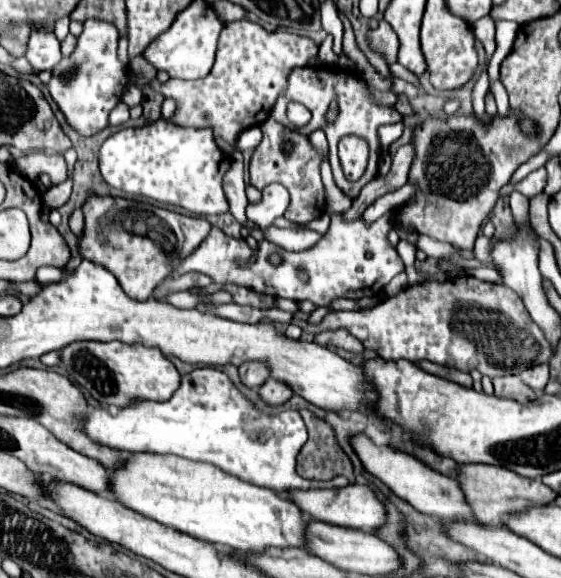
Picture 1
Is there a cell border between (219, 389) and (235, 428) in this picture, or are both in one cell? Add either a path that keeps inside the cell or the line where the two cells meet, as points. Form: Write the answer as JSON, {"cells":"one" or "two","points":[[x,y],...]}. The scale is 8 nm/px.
{"cells":"one","points":[[227,417]]}

